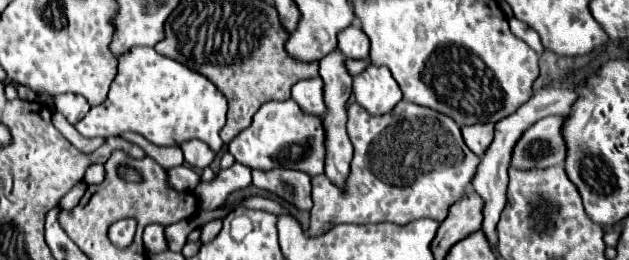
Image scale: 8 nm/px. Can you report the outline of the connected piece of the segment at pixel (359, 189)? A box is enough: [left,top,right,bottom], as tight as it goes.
[308,100,480,236]

